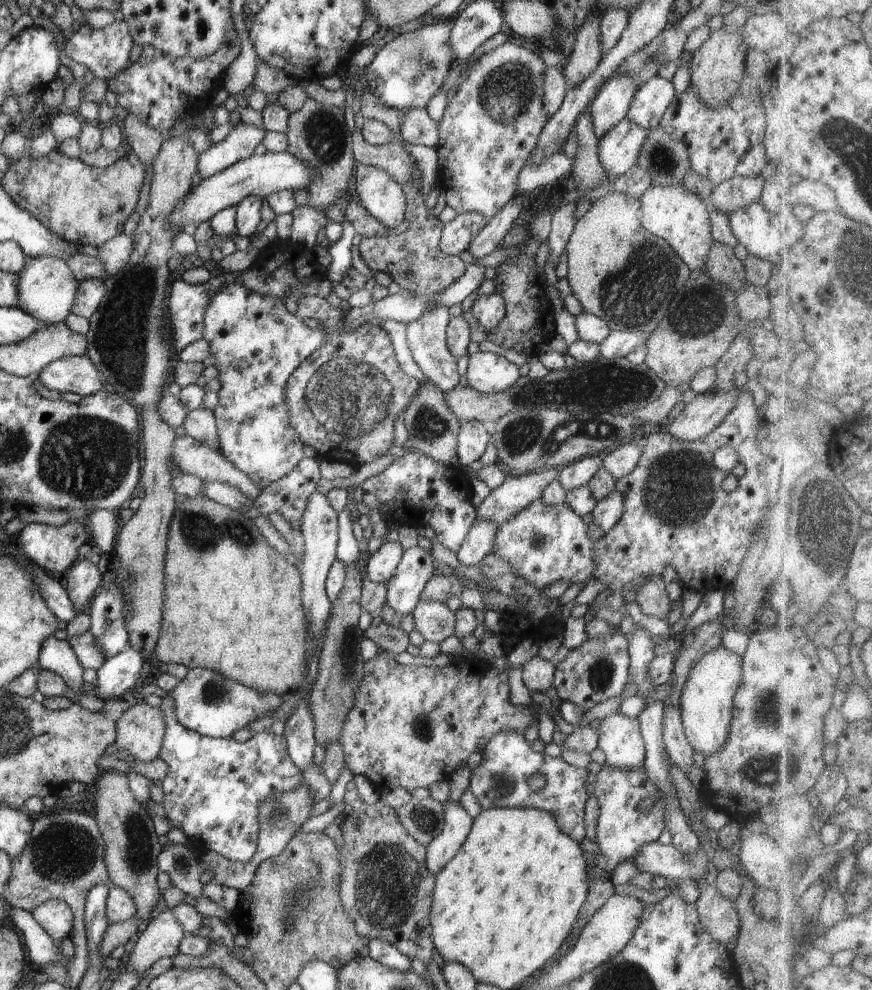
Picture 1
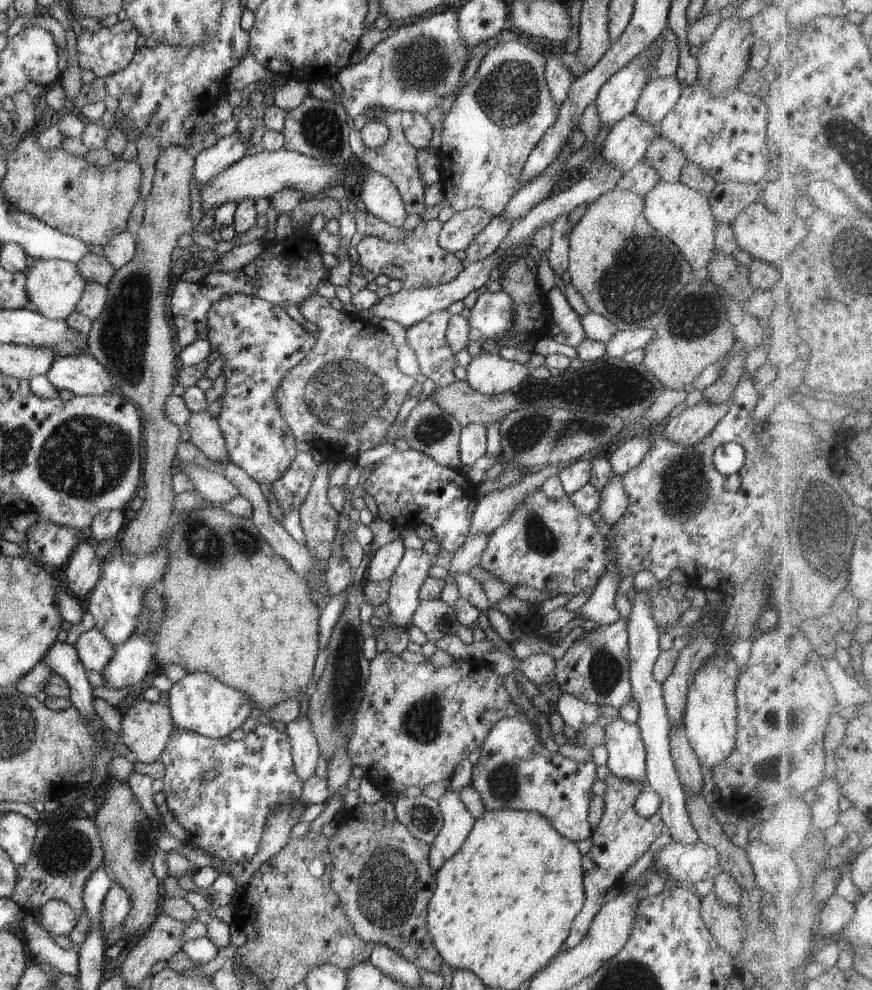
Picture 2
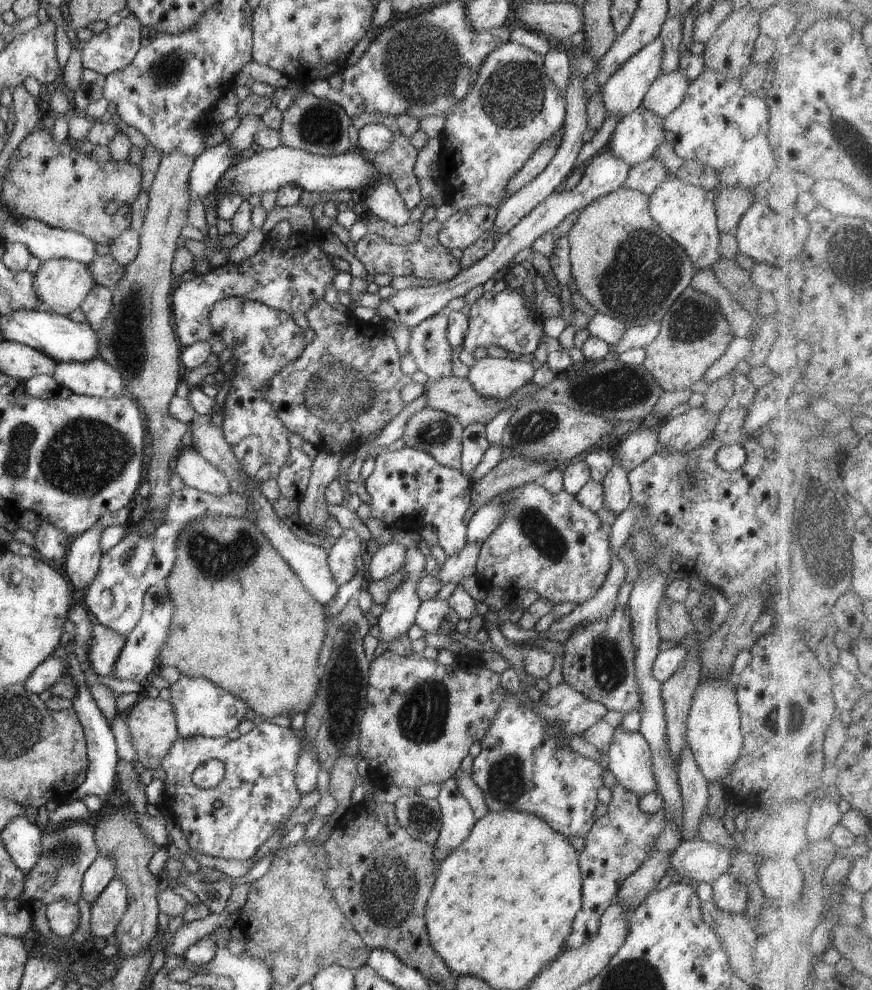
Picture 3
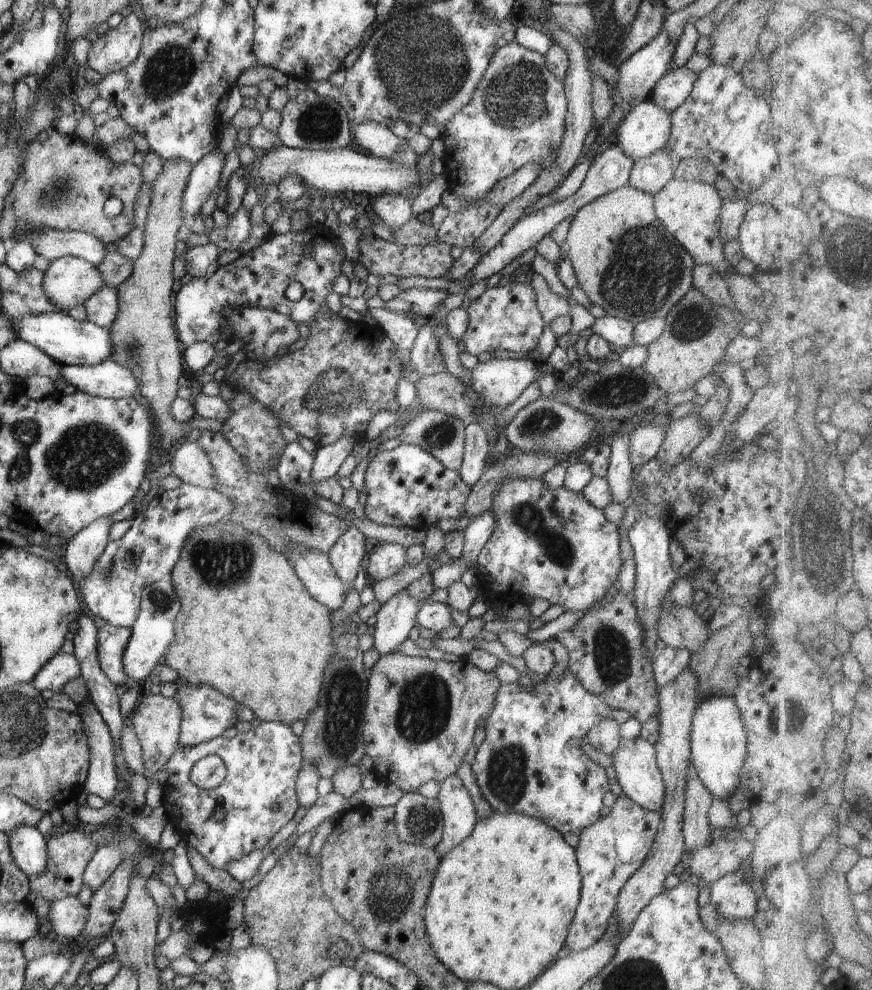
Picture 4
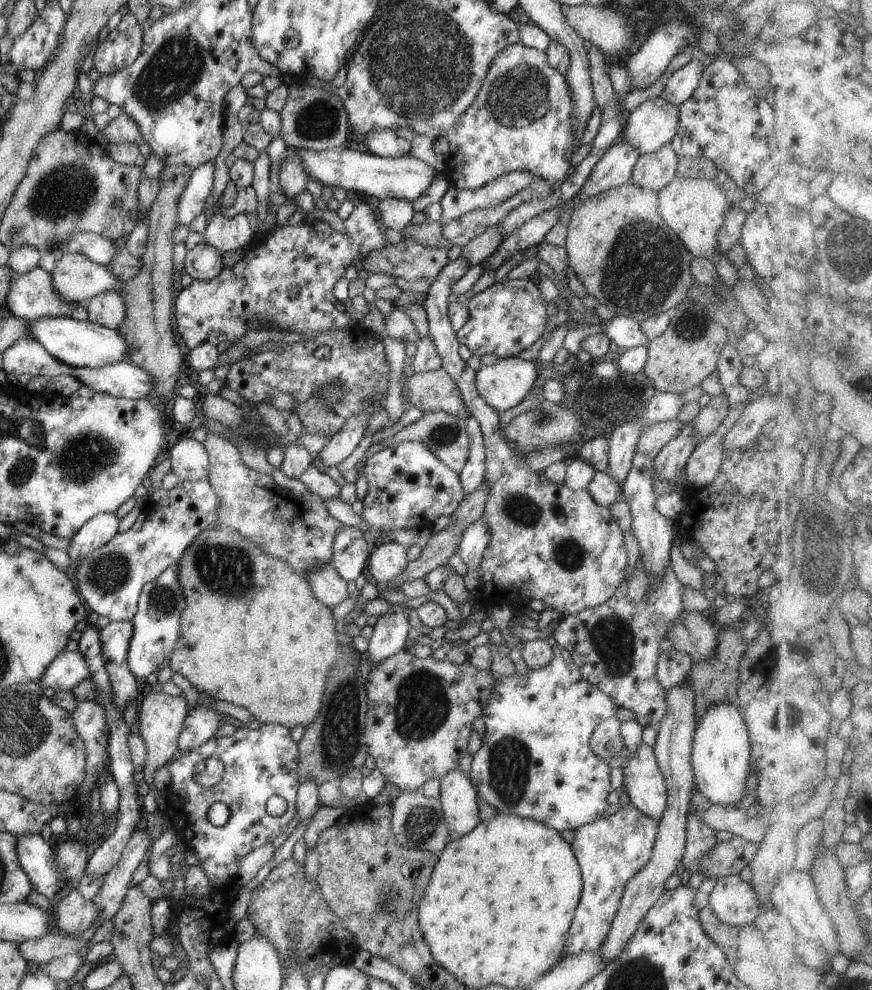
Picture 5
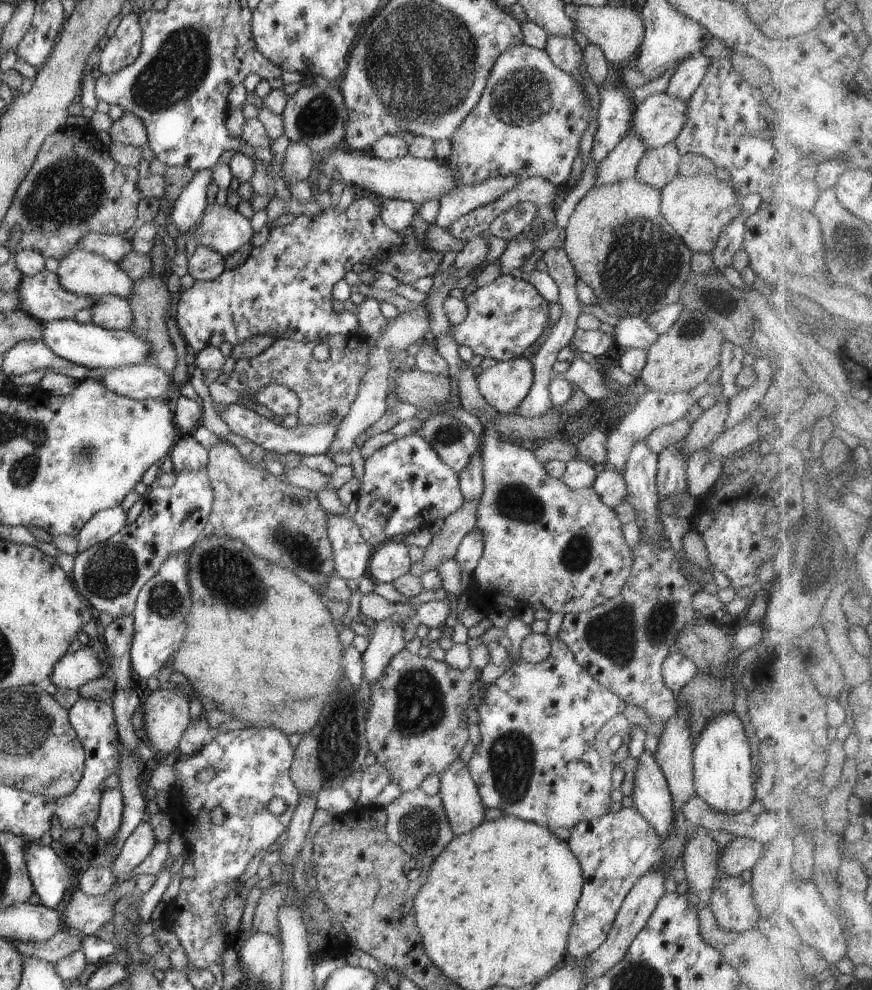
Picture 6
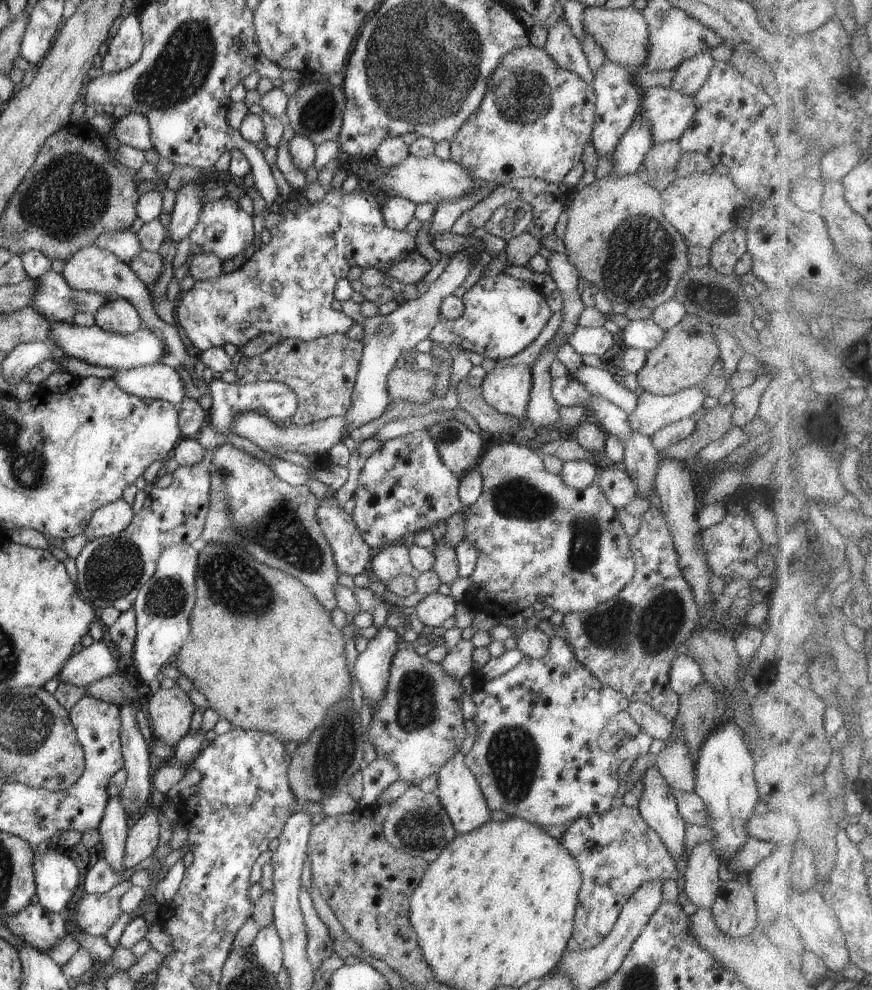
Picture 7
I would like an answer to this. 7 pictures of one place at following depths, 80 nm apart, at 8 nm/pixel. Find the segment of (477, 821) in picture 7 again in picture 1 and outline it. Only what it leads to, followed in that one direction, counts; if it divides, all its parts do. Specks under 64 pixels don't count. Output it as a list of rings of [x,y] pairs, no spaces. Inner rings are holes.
[[[448,799],[444,805],[444,828],[427,846],[426,866],[434,875],[438,874],[444,865],[456,856],[470,832],[473,818],[466,813],[460,802]]]

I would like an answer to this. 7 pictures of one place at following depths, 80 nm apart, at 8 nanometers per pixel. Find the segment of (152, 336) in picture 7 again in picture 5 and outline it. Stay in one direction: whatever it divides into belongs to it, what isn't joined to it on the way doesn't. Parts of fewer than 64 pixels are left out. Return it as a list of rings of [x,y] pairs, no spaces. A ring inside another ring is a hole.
[[[48,317],[29,321],[29,336],[36,339],[56,359],[71,367],[100,368],[127,360],[131,349],[116,330],[72,317]]]

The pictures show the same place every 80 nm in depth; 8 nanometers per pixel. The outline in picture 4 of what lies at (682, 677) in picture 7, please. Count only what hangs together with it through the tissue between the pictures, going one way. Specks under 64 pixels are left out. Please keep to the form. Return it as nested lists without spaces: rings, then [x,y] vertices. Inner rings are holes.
[[[665,647],[654,657],[651,665],[658,688],[671,683],[682,670],[689,666],[692,652],[687,648]]]

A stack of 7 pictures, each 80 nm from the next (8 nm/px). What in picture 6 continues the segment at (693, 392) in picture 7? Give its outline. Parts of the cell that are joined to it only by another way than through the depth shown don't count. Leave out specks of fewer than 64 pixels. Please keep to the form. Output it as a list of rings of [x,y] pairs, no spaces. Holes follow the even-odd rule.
[[[650,390],[640,396],[638,400],[633,401],[632,410],[622,416],[621,421],[613,427],[610,435],[607,436],[607,468],[623,474],[628,455],[636,442],[644,440],[655,428],[684,418],[695,402],[697,403],[688,393],[663,393]]]

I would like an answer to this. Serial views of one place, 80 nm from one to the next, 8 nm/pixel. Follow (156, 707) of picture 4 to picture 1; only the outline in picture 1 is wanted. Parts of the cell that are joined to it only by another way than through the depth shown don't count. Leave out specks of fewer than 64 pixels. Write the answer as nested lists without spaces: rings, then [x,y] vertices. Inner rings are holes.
[[[138,702],[119,716],[115,727],[117,748],[144,762],[158,758],[166,730],[159,708]]]

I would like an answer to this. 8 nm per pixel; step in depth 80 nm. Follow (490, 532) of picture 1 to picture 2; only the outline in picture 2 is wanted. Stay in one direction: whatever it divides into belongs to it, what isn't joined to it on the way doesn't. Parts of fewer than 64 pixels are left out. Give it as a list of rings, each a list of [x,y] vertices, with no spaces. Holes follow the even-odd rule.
[[[478,533],[468,535],[465,543],[454,553],[450,562],[449,572],[453,577],[458,573],[467,574],[475,566],[481,563],[484,550],[486,550],[489,534]]]

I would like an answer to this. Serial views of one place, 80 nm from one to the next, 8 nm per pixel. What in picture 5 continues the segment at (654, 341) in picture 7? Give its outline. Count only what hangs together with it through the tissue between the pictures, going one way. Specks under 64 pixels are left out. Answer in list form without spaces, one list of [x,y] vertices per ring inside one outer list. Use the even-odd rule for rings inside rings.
[[[628,317],[612,318],[606,322],[603,332],[611,342],[622,348],[632,348],[648,344],[649,338],[641,331],[640,323],[636,319]]]

